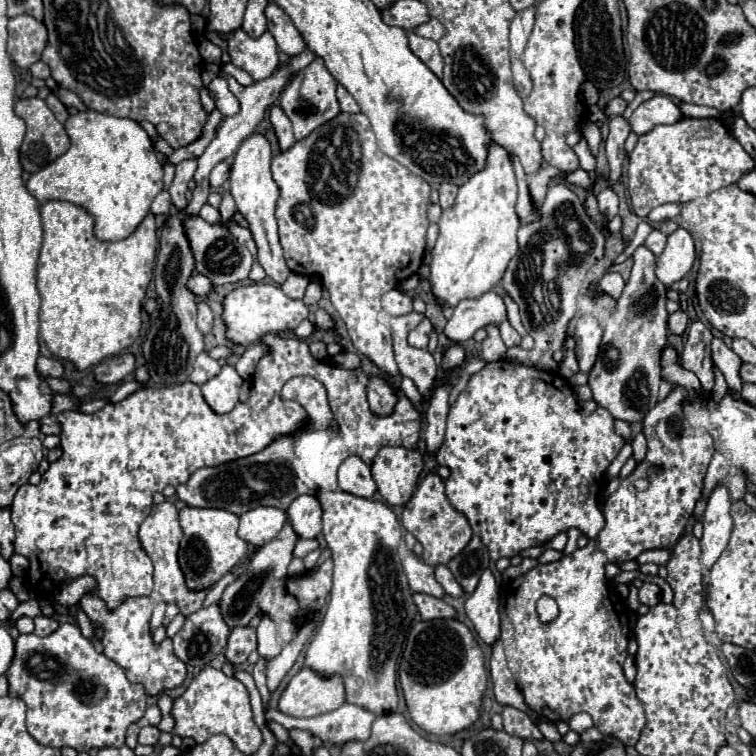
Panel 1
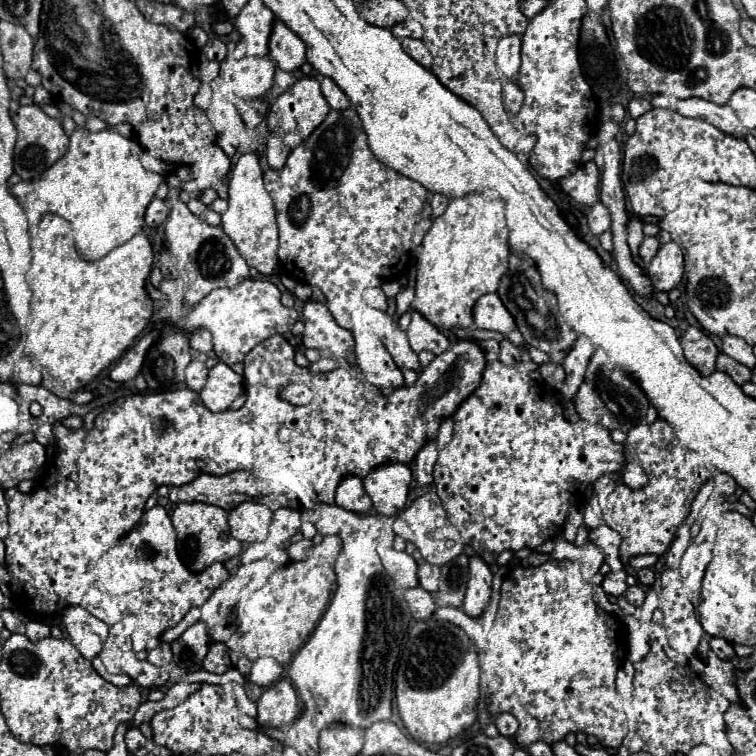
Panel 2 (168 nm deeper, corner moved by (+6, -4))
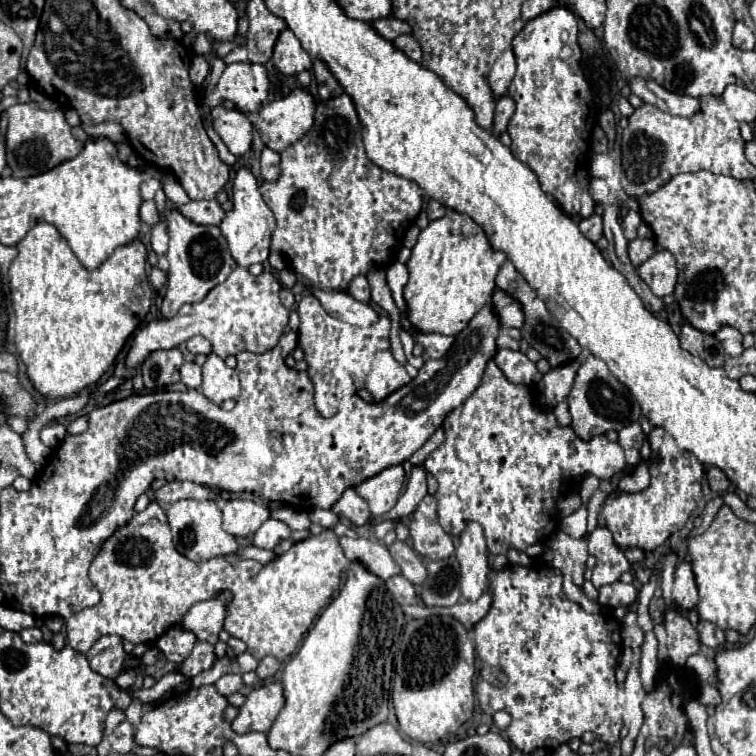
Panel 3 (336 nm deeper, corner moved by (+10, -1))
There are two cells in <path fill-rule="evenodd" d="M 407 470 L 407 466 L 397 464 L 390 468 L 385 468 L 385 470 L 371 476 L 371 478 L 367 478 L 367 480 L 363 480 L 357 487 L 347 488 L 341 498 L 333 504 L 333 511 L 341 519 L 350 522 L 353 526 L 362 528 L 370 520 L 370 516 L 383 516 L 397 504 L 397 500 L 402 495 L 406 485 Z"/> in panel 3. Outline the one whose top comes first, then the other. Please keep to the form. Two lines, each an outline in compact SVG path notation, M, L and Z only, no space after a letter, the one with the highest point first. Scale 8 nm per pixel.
M397 464L363 480L356 487L357 494L367 502L373 517L387 514L397 504L406 485L407 470L407 466Z
M350 487L343 492L341 498L332 506L341 519L350 522L353 526L362 528L372 516L369 511L369 506L359 494L356 492L356 487Z

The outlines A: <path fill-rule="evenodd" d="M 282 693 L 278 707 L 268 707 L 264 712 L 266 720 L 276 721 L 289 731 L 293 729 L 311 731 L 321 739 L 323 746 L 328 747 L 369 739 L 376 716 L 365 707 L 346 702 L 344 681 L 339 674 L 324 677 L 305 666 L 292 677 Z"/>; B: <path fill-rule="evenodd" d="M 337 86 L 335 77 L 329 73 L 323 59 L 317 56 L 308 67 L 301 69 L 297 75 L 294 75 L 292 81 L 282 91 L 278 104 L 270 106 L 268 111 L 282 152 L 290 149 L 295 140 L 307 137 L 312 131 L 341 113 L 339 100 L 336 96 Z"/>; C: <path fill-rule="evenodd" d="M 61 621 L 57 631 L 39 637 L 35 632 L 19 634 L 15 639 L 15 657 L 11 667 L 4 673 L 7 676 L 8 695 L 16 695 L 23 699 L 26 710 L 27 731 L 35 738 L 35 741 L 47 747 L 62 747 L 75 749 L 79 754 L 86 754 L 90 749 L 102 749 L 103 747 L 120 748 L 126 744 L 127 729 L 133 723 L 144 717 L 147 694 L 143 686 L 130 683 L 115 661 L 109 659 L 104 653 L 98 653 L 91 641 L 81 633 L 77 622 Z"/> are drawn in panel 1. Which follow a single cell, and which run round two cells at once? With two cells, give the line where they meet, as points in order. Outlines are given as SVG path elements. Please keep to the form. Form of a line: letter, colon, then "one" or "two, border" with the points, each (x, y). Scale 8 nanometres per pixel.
A: two, border (345, 702), (332, 710), (308, 717), (292, 716), (283, 713), (278, 707)
B: two, border (278, 103), (290, 121), (293, 136), (296, 139)
C: one

